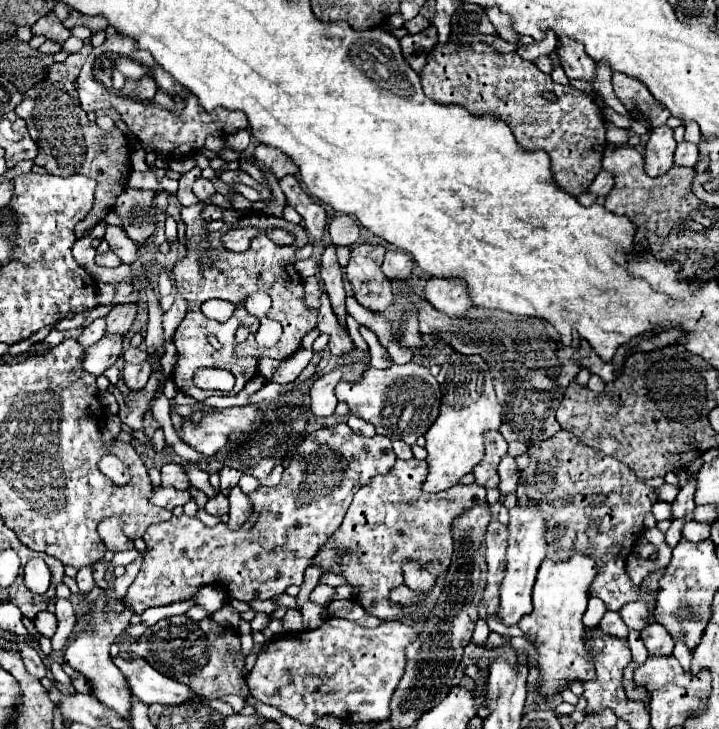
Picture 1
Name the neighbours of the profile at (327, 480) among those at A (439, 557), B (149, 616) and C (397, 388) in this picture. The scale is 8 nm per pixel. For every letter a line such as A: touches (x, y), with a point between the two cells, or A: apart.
A: touches (348, 508)
B: touches (169, 603)
C: touches (385, 435)

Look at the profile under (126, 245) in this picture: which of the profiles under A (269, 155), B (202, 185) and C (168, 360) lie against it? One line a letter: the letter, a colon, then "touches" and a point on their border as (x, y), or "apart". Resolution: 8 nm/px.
A: apart
B: apart
C: apart

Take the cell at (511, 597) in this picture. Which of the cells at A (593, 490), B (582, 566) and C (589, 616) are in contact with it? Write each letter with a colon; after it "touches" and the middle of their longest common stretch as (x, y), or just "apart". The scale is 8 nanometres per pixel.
A: touches (544, 522)
B: touches (531, 593)
C: apart

